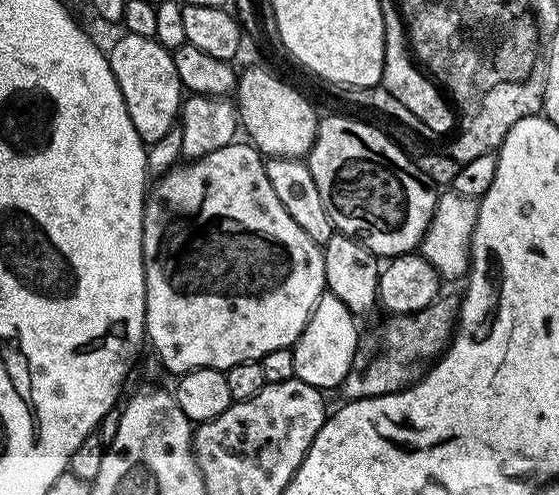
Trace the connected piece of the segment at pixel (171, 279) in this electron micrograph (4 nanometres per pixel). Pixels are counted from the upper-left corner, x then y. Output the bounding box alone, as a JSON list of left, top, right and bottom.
[143,142,327,377]

